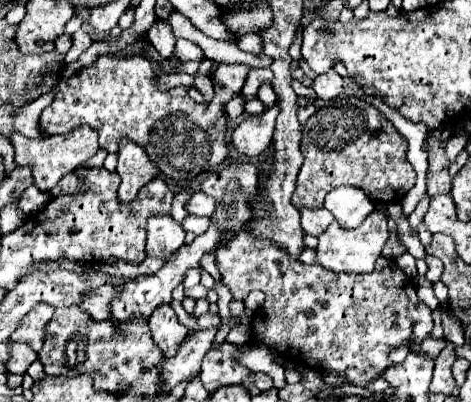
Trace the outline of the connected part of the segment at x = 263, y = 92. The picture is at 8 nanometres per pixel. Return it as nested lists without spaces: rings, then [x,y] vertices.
[[[269,82],[259,88],[259,100],[263,102],[265,108],[273,108],[273,104],[275,104],[275,92],[273,92],[273,88],[271,88]]]

